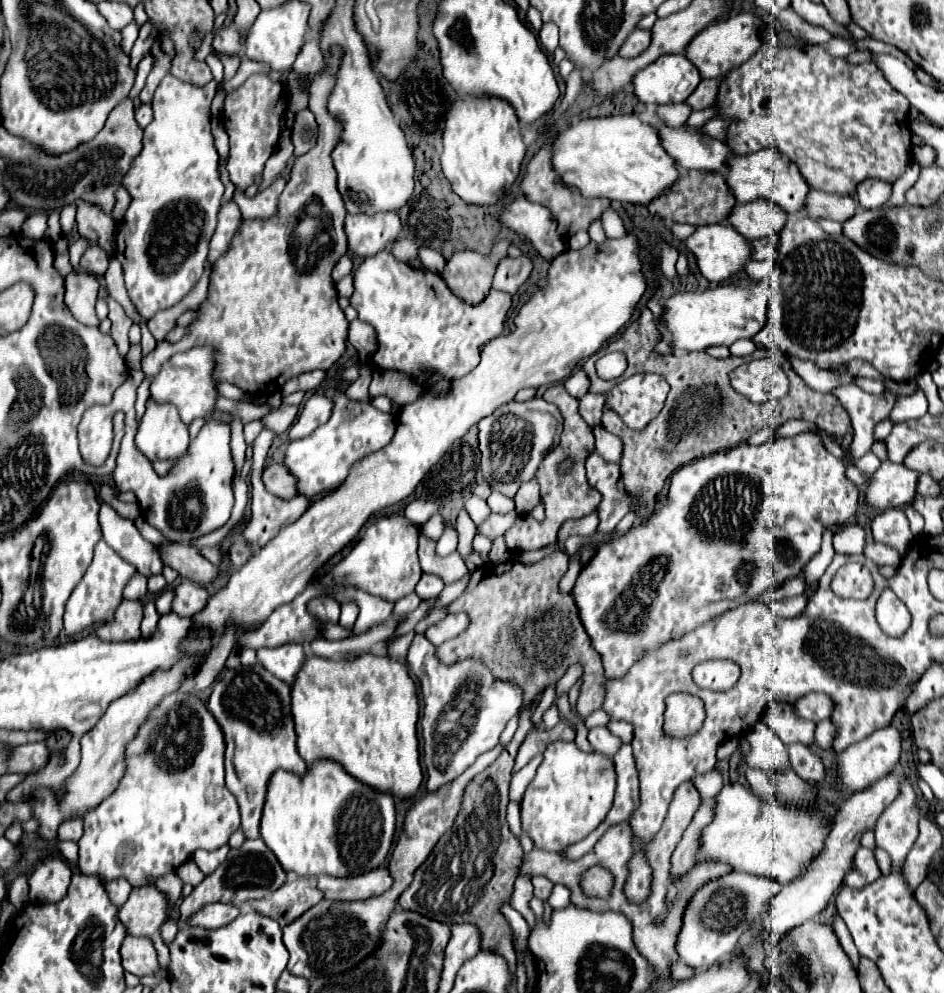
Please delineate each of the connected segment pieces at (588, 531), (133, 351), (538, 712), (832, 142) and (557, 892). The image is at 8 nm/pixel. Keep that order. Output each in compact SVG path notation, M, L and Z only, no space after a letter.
M593 512L585 518L563 524L563 528L559 530L559 538L561 538L561 542L565 542L569 536L591 536L597 532L597 526L599 526L599 516L597 516L597 512Z
M132 344L129 352L126 355L126 361L131 370L141 370L141 360L143 356L141 354L141 346L139 344Z
M554 683L543 692L541 701L531 717L532 723L535 726L541 725L541 718L545 710L547 710L549 706L551 706L551 704L554 702L556 687L557 687L557 683Z
M771 26L761 36L761 48L747 62L729 70L721 82L715 98L715 106L719 108L715 118L731 122L725 142L735 156L757 152L757 146L773 146L799 166L811 188L849 196L855 194L859 180L867 176L893 182L909 162L909 100L891 88L873 62L853 66L845 58L831 56L817 44L785 44Z
M555 884L555 888L553 888L553 892L551 892L551 896L549 896L549 904L551 904L551 908L565 908L567 906L567 902L569 902L569 888L565 888L565 886L561 886L561 884Z

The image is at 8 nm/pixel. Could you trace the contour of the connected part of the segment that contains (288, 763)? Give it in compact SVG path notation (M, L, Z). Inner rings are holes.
M261 664L241 668L241 672L235 672L233 678L227 676L213 684L207 708L225 734L227 786L237 796L245 838L259 838L259 822L269 778L279 768L297 776L307 772L307 764L299 756L295 744L297 734L291 714L291 686L271 676L271 672L267 672Z

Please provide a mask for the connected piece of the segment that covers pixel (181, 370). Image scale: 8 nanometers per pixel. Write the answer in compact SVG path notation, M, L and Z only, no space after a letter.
M197 346L171 356L161 366L161 372L153 378L151 396L155 396L159 402L173 402L179 408L179 416L185 424L191 424L195 418L207 418L211 412L215 412L215 402L219 396L219 380L213 378L215 354L217 352L213 346Z

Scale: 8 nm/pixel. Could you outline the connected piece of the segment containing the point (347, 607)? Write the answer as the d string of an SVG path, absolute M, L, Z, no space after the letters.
M351 600L351 602L345 602L345 604L341 604L341 618L339 618L339 624L343 626L343 628L347 628L347 630L351 630L353 628L353 624L355 624L355 620L357 620L357 604Z

